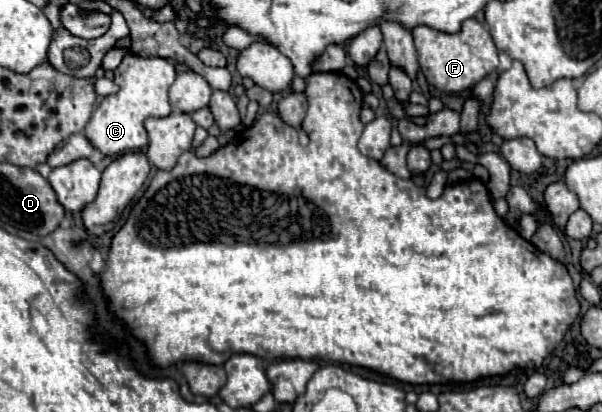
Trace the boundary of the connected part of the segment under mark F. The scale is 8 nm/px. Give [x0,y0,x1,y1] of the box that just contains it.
[412,18,498,92]

